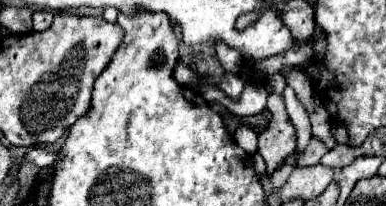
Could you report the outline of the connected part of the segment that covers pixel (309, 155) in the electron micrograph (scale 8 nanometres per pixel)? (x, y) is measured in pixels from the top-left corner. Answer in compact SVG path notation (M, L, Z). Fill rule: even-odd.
M312 137L312 139L310 139L310 143L308 143L308 147L306 147L306 151L298 157L298 165L300 165L300 167L316 165L316 163L320 161L320 157L322 157L326 151L328 151L328 147L326 147L320 139Z

